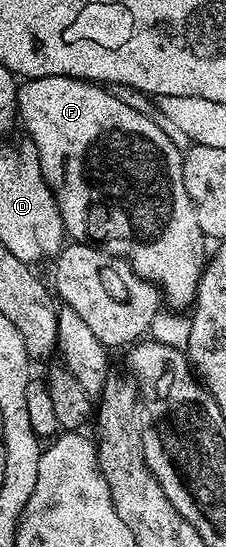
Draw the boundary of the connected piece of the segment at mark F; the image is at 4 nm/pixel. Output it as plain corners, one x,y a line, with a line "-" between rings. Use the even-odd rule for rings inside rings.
35,76
29,79
26,79
24,83
18,87
17,90
17,111
19,113
19,120
20,123
25,123
25,128
29,131
28,139
31,141
34,148
37,150
37,157
39,158
39,162
41,163
41,173
45,175
45,181
49,183
50,188
53,189
56,198
57,198
57,205
59,206
59,210
61,211
61,217
63,218
63,222
65,223
65,230
66,233
74,241
81,242
81,241
89,241
92,242
96,247
106,251
109,253
110,256
118,259
118,260
125,260
127,261
130,266
133,267
133,271
137,273
137,275
143,277
143,279
149,281
150,284
157,285
158,289
163,293
163,300
166,305
170,309
173,310
185,310
190,307
194,303
195,297
197,295
197,281
199,279
198,273
195,271
192,272
191,269
185,268
181,269
181,264
198,264
198,266
204,265
207,260
207,252
205,256
205,244
207,244
207,238
201,233
201,227
199,226
199,222
195,218
195,206
191,202
191,198
187,194
187,186
183,186
183,152
182,149
179,147
177,149
177,144
175,141
172,140
171,137
168,136
170,133
166,131
164,127
163,129
160,128
159,125
156,124
155,121
152,120
149,116
144,116
143,113
140,112
137,108
132,108
131,105
128,104
125,100
120,100
117,96
112,96
110,89
108,87
102,86
100,83
97,82
90,82
87,80
76,80
73,76

